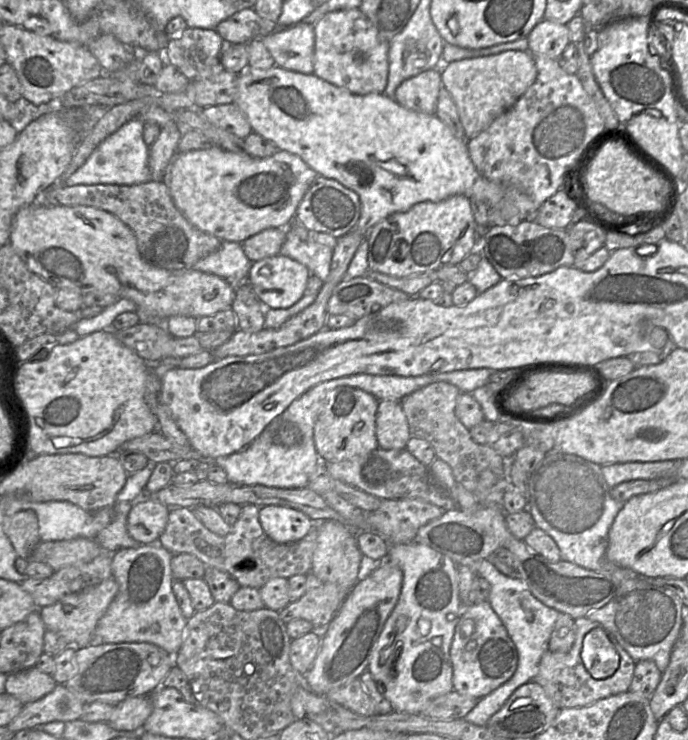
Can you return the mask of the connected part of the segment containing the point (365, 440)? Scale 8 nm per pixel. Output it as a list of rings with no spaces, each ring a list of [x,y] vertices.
[[[341,386],[328,394],[328,401],[314,425],[316,451],[324,462],[339,462],[364,456],[379,448],[376,416],[379,400],[361,389]]]

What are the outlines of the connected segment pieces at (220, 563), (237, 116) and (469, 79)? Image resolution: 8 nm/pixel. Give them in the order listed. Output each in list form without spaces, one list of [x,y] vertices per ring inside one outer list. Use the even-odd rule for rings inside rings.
[[[254,504],[242,505],[238,520],[231,526],[231,531],[225,536],[220,536],[206,528],[191,508],[173,507],[170,509],[166,528],[159,537],[158,544],[173,555],[194,555],[206,567],[228,572],[241,586],[257,589],[276,577],[288,579],[311,572],[318,536],[316,525],[298,542],[280,544],[265,534],[259,522],[259,509],[260,507]]]
[[[236,104],[209,106],[201,110],[201,115],[211,124],[224,129],[243,140],[253,130],[248,120]]]
[[[507,50],[497,54],[449,62],[441,71],[442,86],[452,96],[468,139],[476,137],[494,119],[511,108],[534,83],[537,68],[529,51]]]

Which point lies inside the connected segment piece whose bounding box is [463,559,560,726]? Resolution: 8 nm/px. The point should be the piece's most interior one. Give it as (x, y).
(529, 623)

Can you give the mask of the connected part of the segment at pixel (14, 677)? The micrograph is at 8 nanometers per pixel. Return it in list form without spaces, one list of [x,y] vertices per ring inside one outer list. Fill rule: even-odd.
[[[34,666],[8,674],[5,693],[13,695],[25,705],[41,699],[54,690],[57,684],[51,674],[46,674]]]

